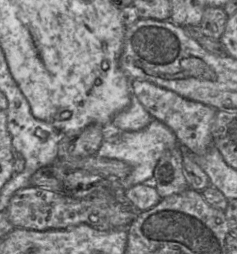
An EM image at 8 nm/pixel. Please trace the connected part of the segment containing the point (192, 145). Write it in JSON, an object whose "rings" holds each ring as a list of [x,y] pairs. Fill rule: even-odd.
{"rings":[[[130,81],[131,90],[149,114],[164,123],[175,134],[181,147],[195,155],[204,155],[213,144],[211,126],[216,109],[201,102],[190,100],[179,94],[159,87],[149,81]]]}

